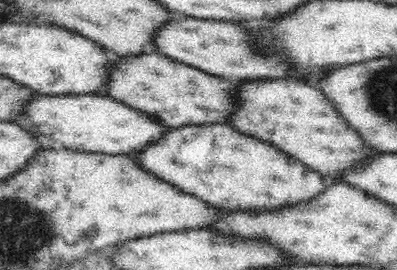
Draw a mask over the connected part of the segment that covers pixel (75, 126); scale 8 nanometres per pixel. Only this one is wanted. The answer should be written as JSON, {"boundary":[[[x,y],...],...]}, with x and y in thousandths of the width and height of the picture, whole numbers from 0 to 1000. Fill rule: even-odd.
{"boundary":[[[88,348],[78,378],[68,378],[68,400],[58,426],[83,459],[73,485],[83,496],[91,481],[98,496],[123,504],[156,548],[189,556],[194,563],[249,563],[285,578],[330,574],[340,556],[360,556],[370,541],[385,541],[426,470],[395,448],[390,433],[370,426],[345,404],[295,374],[280,359],[229,348],[164,348],[164,352],[111,352]]]}

